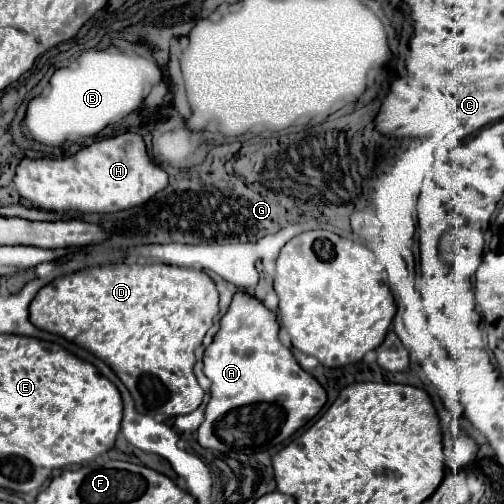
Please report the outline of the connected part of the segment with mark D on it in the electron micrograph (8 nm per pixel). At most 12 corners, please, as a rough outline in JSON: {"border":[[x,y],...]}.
{"border":[[93,266],[29,306],[101,358],[139,414],[203,402],[205,272]]}

